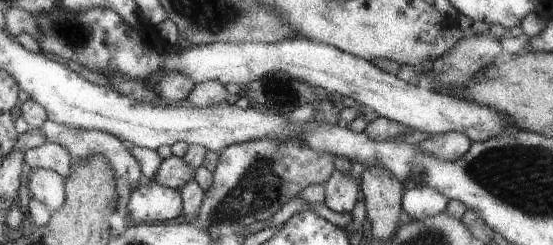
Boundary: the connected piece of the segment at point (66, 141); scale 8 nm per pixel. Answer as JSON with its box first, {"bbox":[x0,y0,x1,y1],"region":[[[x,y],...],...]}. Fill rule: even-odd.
{"bbox":[37,119,142,214],"region":[[[45,119],[41,126],[37,129],[43,134],[43,137],[47,142],[52,142],[53,144],[59,144],[63,146],[71,158],[87,158],[87,156],[93,156],[93,154],[101,154],[105,156],[105,160],[109,162],[111,170],[113,170],[113,180],[115,180],[115,192],[117,198],[117,212],[125,214],[125,204],[129,200],[131,194],[131,188],[137,186],[142,174],[140,173],[139,163],[131,153],[128,148],[123,146],[122,141],[111,134],[105,134],[105,132],[99,132],[99,130],[83,130],[83,128],[71,128],[71,126],[65,126],[65,124],[59,124],[53,122],[53,120]]]}

